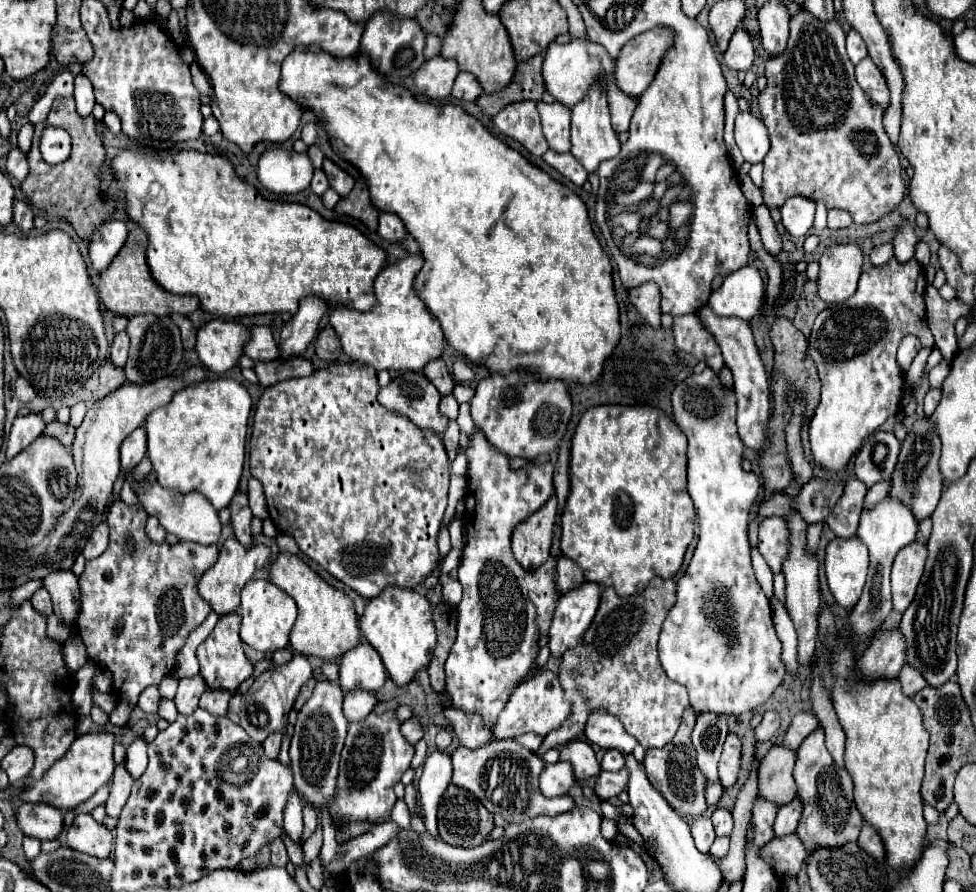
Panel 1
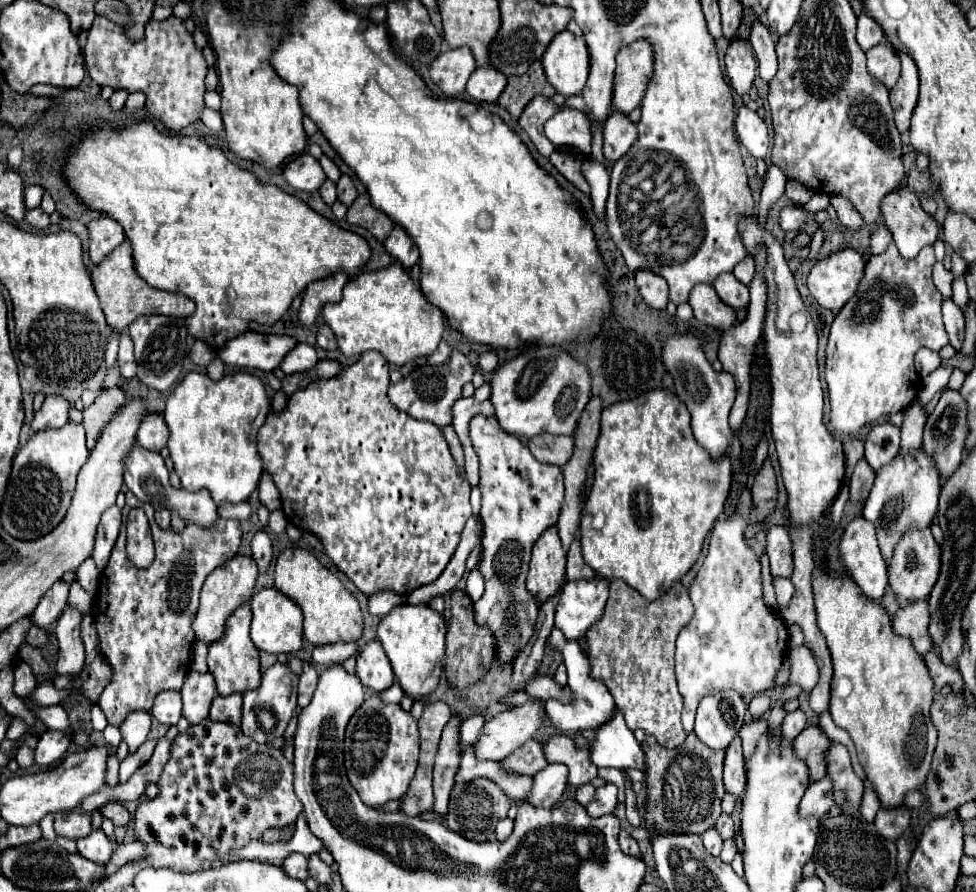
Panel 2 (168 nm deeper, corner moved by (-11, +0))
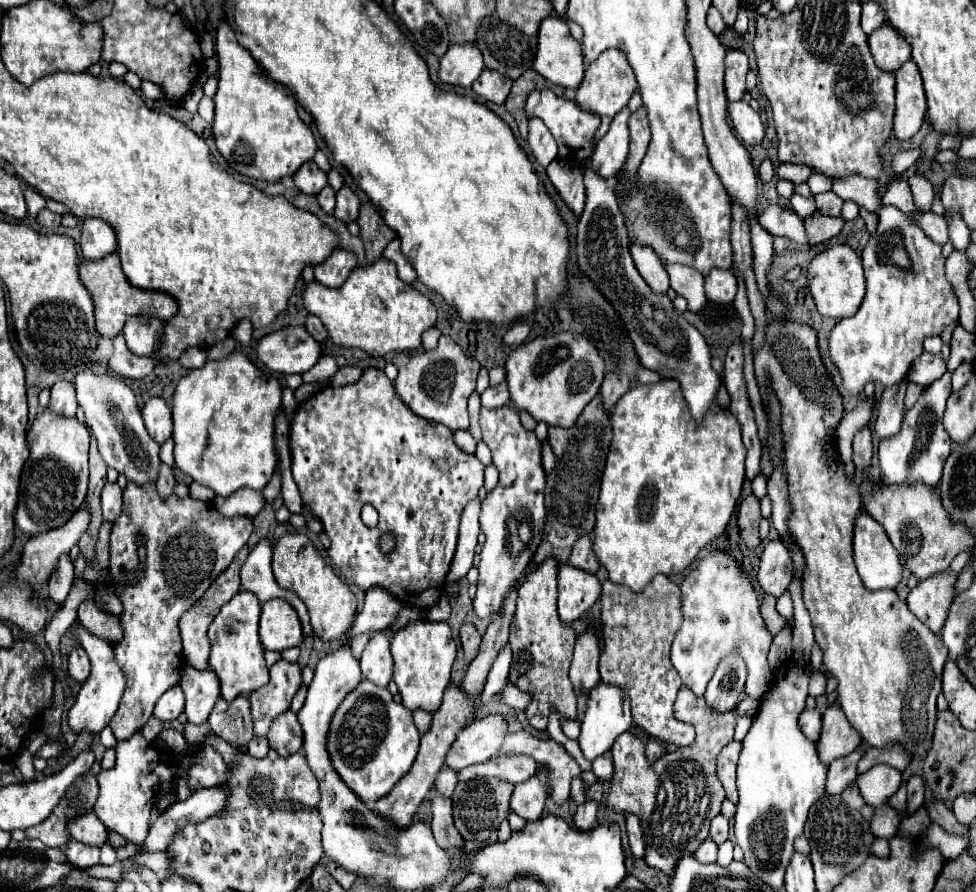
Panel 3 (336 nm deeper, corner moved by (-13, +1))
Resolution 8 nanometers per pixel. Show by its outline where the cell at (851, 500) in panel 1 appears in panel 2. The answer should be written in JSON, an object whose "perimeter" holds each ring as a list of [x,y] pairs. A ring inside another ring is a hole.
{"perimeter":[[[860,460],[856,464],[856,470],[850,478],[850,502],[856,504],[856,502],[866,502],[866,496],[870,494],[870,488],[874,484],[874,472],[872,468],[868,466],[866,460]]]}

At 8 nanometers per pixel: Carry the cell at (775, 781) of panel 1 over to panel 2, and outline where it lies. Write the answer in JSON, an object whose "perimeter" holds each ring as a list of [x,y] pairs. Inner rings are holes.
{"perimeter":[[[818,726],[804,728],[792,742],[794,754],[800,760],[806,760],[810,782],[822,780],[826,776],[826,764],[824,764],[824,752],[828,750],[830,740]]]}

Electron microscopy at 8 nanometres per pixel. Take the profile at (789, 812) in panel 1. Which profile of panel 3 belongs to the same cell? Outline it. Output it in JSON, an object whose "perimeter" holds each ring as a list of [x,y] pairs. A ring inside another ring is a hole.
{"perimeter":[[[854,749],[852,753],[836,759],[830,763],[830,771],[828,771],[828,779],[826,779],[826,793],[830,795],[840,795],[848,785],[852,785],[856,781],[856,765],[862,759],[864,751]]]}

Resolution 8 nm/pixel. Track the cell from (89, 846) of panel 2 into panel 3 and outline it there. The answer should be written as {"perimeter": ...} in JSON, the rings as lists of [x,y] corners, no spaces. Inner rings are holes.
{"perimeter":[[[70,841],[64,847],[64,855],[66,855],[68,863],[72,863],[72,867],[86,871],[86,869],[98,865],[100,849],[98,847],[88,847],[88,845],[78,843],[78,841]]]}

